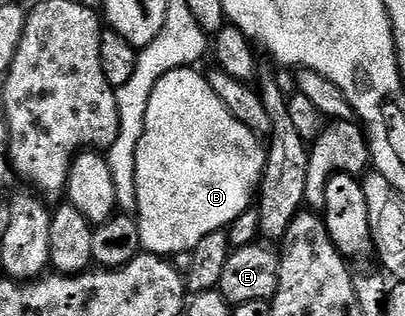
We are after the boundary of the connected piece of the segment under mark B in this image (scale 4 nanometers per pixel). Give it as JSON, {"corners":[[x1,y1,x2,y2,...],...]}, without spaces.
{"corners":[[197,68,167,72,147,104,147,120,139,148,135,152,135,188,141,250,146,254,174,256,193,251,203,236,229,227,239,212,254,205,261,173,265,167,266,147,262,139,248,130,215,96,208,77]]}

